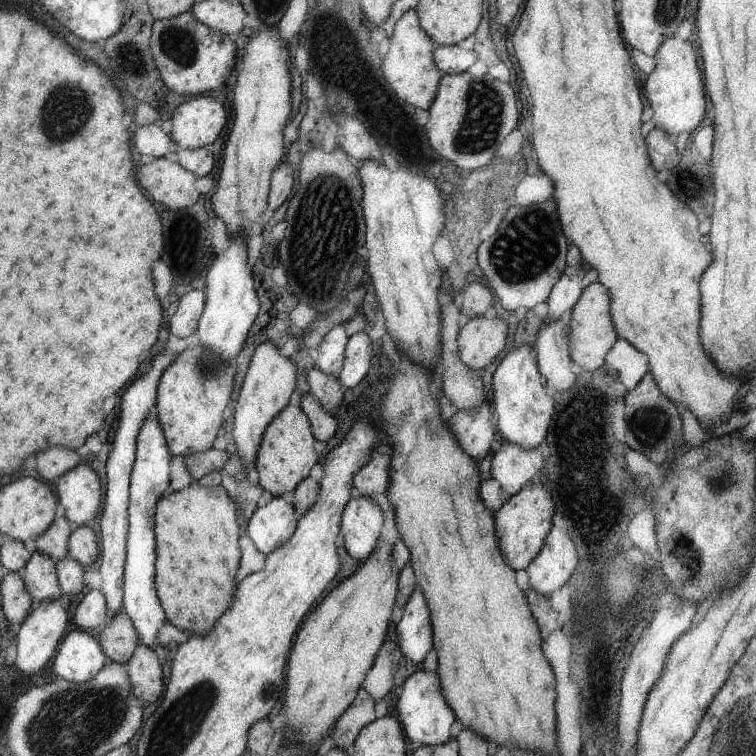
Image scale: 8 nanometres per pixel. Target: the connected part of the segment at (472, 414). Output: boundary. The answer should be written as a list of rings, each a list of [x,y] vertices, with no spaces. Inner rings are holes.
[[[485,399],[479,407],[470,411],[458,409],[449,422],[456,426],[455,436],[465,451],[482,461],[490,452],[497,432],[491,402]]]

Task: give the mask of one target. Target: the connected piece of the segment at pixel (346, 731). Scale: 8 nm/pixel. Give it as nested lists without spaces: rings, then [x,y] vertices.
[[[360,689],[352,705],[336,722],[331,736],[334,747],[350,751],[351,745],[357,740],[358,734],[370,722],[375,720],[375,703],[373,697],[365,689]]]

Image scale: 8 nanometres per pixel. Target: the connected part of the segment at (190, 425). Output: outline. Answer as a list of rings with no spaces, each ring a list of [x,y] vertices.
[[[201,344],[188,346],[164,370],[154,414],[164,430],[171,454],[188,457],[213,448],[212,442],[226,417],[224,408],[234,394],[234,376],[236,362],[223,361],[218,353]]]

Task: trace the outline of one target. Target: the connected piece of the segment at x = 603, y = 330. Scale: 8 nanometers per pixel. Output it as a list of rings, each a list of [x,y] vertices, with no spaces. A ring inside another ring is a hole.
[[[598,282],[590,284],[583,290],[570,314],[570,356],[572,356],[572,361],[583,370],[599,370],[606,364],[607,354],[618,341],[618,332],[616,332],[611,318],[611,298],[608,296],[608,290]]]

